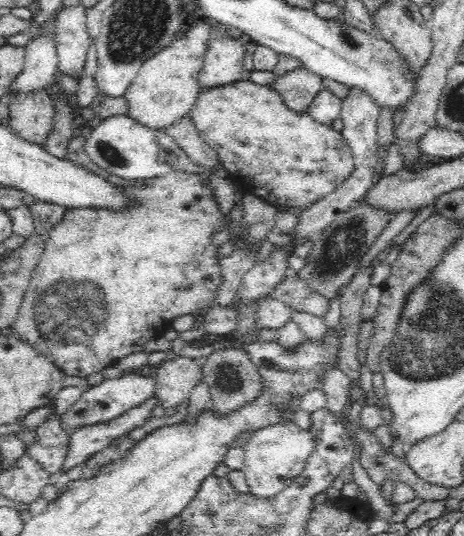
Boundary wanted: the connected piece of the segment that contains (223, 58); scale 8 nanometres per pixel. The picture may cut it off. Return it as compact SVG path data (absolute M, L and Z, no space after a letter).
M218 27L206 42L202 68L198 74L201 88L213 88L242 80L245 68L245 43Z

